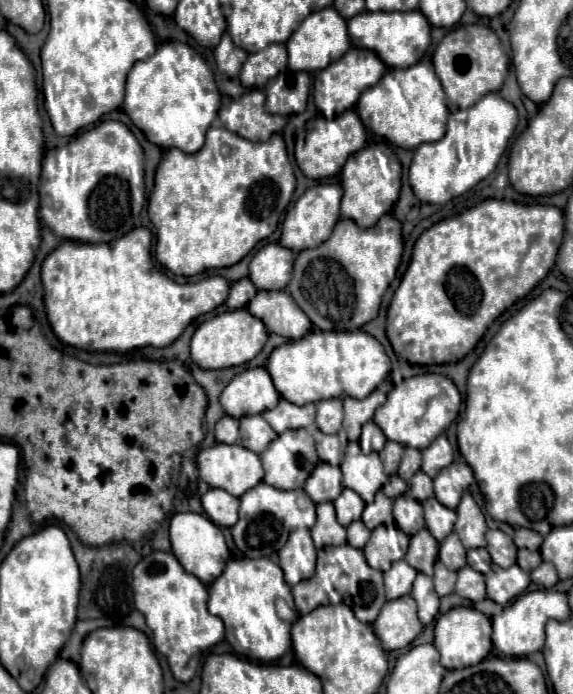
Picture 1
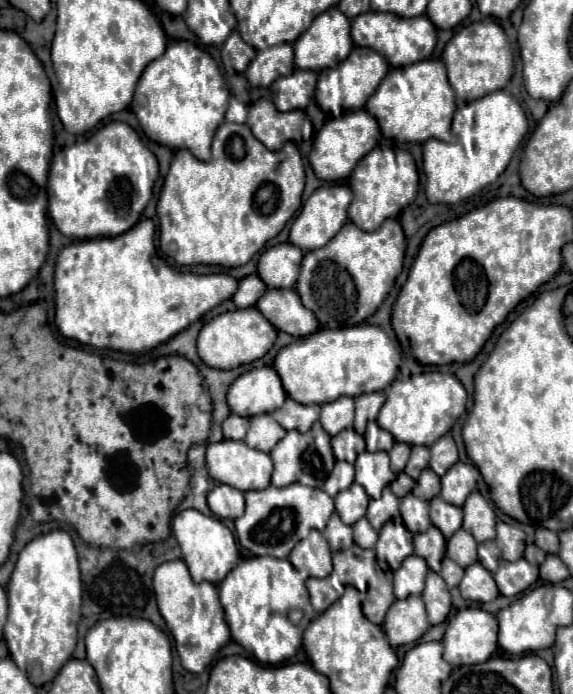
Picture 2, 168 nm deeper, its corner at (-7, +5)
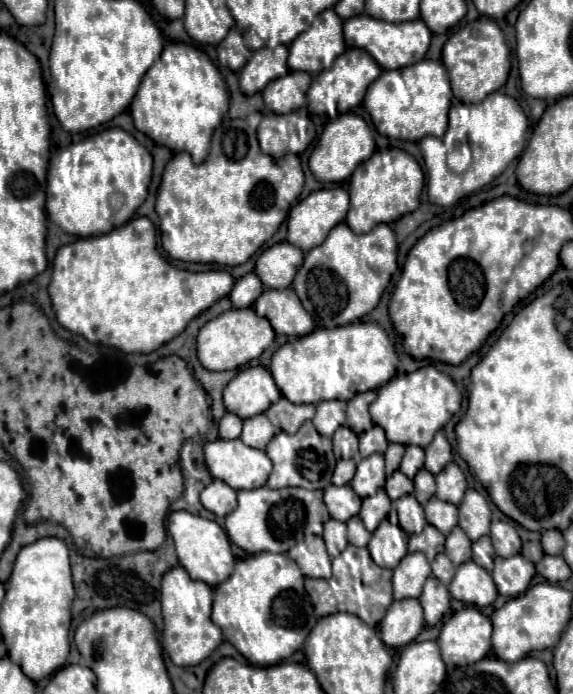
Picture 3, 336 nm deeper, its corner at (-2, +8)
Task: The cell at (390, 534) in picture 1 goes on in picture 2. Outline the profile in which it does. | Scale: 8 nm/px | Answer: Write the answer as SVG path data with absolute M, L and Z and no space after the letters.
M387 521L379 531L375 553L377 559L389 563L391 569L399 569L401 561L413 553L413 535L405 529L405 525Z

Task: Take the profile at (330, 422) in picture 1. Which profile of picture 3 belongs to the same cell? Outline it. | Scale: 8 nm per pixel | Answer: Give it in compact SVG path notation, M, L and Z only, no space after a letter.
M330 400L330 402L320 402L316 404L316 414L312 418L312 424L320 434L330 438L336 428L344 424L344 406L346 402L342 400Z

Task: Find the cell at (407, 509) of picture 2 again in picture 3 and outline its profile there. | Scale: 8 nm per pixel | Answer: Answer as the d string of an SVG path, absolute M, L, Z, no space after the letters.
M404 496L393 502L393 506L398 510L399 526L406 534L420 534L422 528L426 526L424 510L416 502L414 496Z

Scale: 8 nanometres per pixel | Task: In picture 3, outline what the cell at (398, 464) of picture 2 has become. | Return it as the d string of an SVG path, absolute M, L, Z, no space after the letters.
M390 444L388 446L388 450L384 452L384 458L386 458L386 474L388 476L398 470L398 466L402 462L402 456L404 456L404 446L402 444Z

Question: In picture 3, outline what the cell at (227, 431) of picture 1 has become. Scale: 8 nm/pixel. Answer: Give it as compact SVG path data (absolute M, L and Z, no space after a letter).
M226 414L222 420L220 420L220 438L224 440L234 440L240 436L240 430L242 430L242 420L236 416L236 414Z

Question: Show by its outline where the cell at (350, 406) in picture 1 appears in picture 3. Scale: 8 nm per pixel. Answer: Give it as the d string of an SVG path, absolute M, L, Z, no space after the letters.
M370 390L370 392L364 392L364 394L356 394L356 398L348 400L348 426L356 432L356 434L362 434L366 430L370 430L374 424L370 420L370 414L368 414L368 406L376 400L376 392Z

